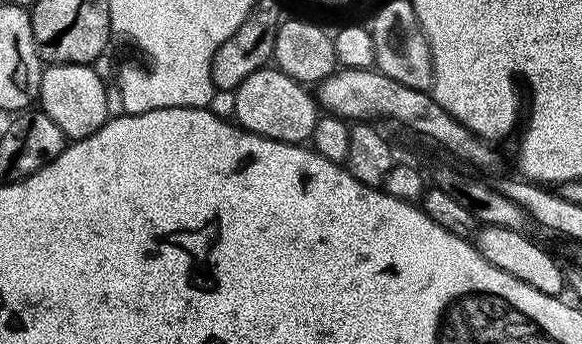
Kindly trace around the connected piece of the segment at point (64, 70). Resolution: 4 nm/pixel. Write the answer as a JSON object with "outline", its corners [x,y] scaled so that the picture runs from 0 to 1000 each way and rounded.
{"outline":[[[88,186],[74,195],[64,299],[70,326],[82,331],[82,343],[103,366],[115,410],[143,407],[165,390],[165,378],[172,378],[191,334],[182,244],[168,224],[165,201],[151,186]]]}

